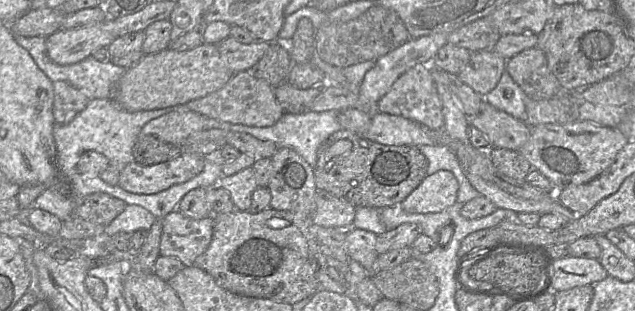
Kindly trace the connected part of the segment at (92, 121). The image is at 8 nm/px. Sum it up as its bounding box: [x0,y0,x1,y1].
[54,99,191,185]

